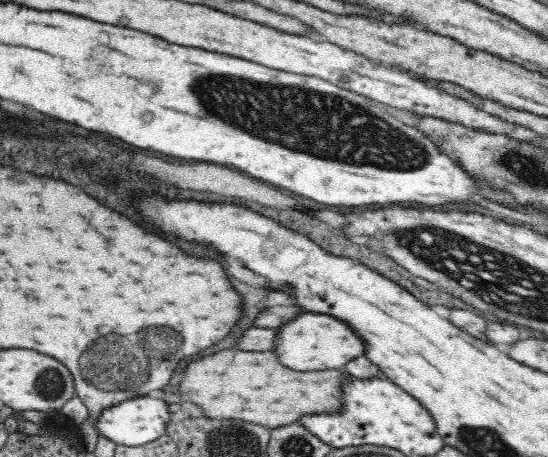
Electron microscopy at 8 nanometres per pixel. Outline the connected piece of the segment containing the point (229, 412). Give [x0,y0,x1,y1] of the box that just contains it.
[177,349,345,429]

